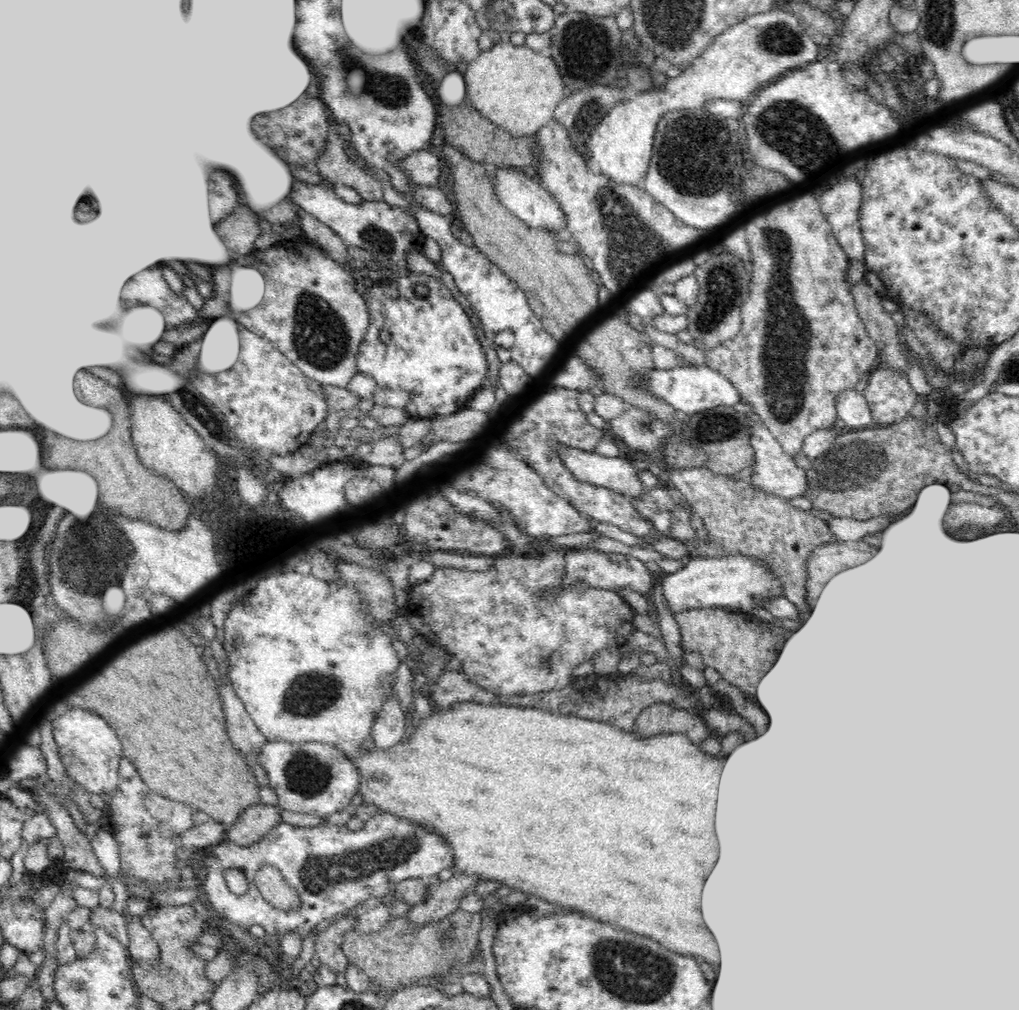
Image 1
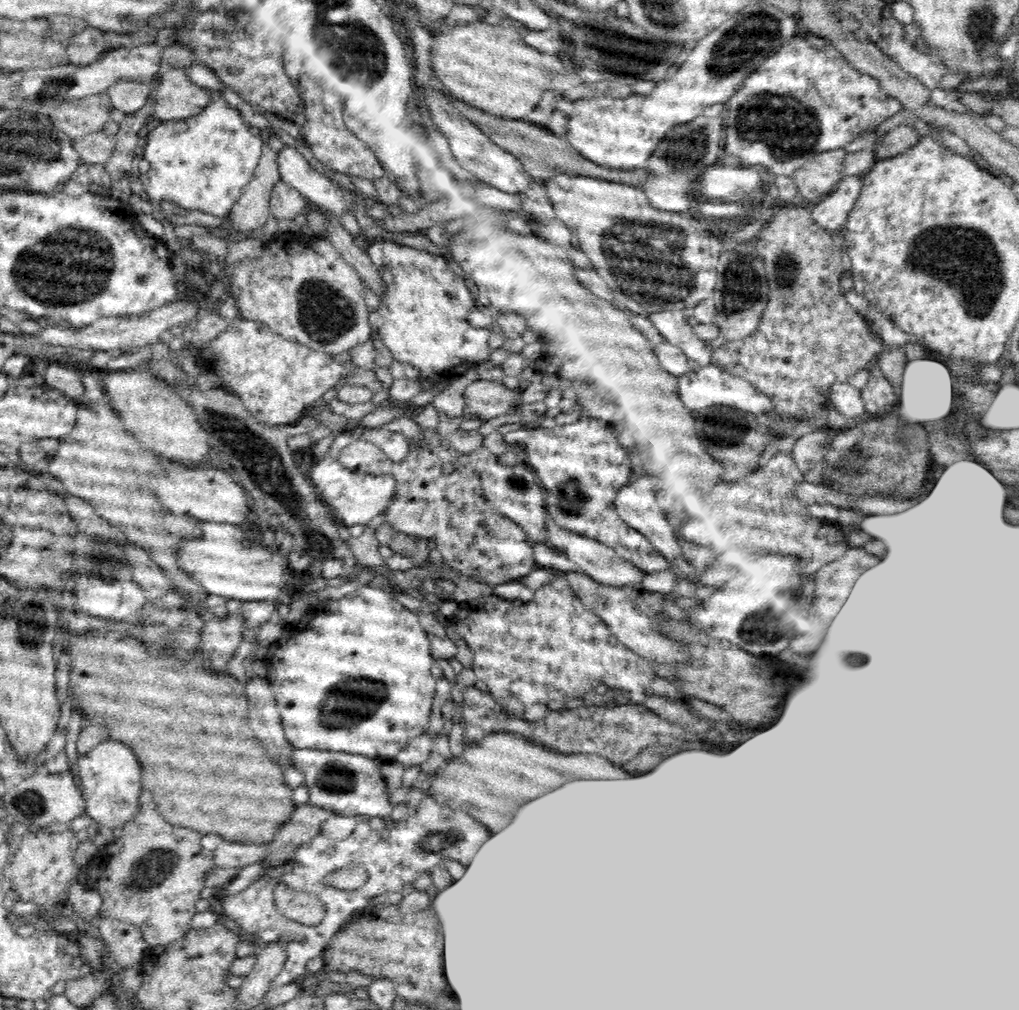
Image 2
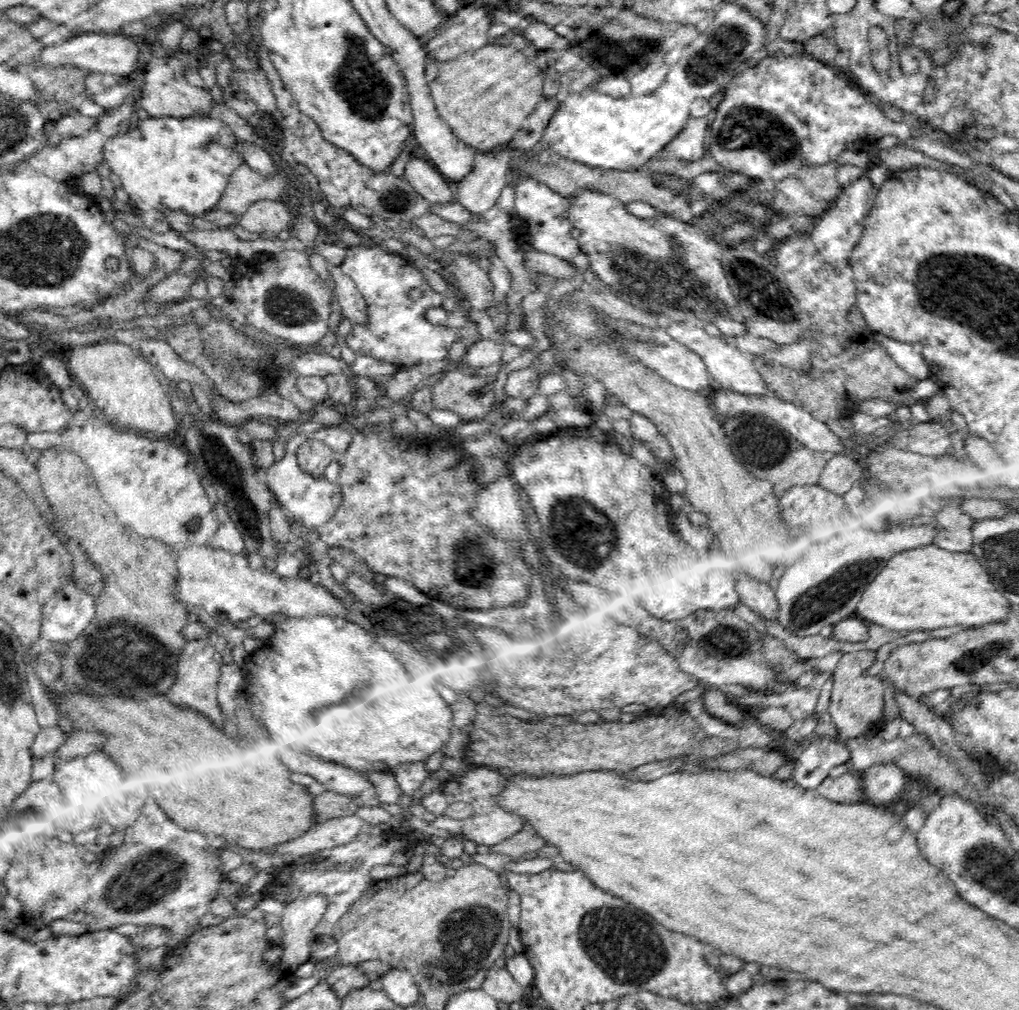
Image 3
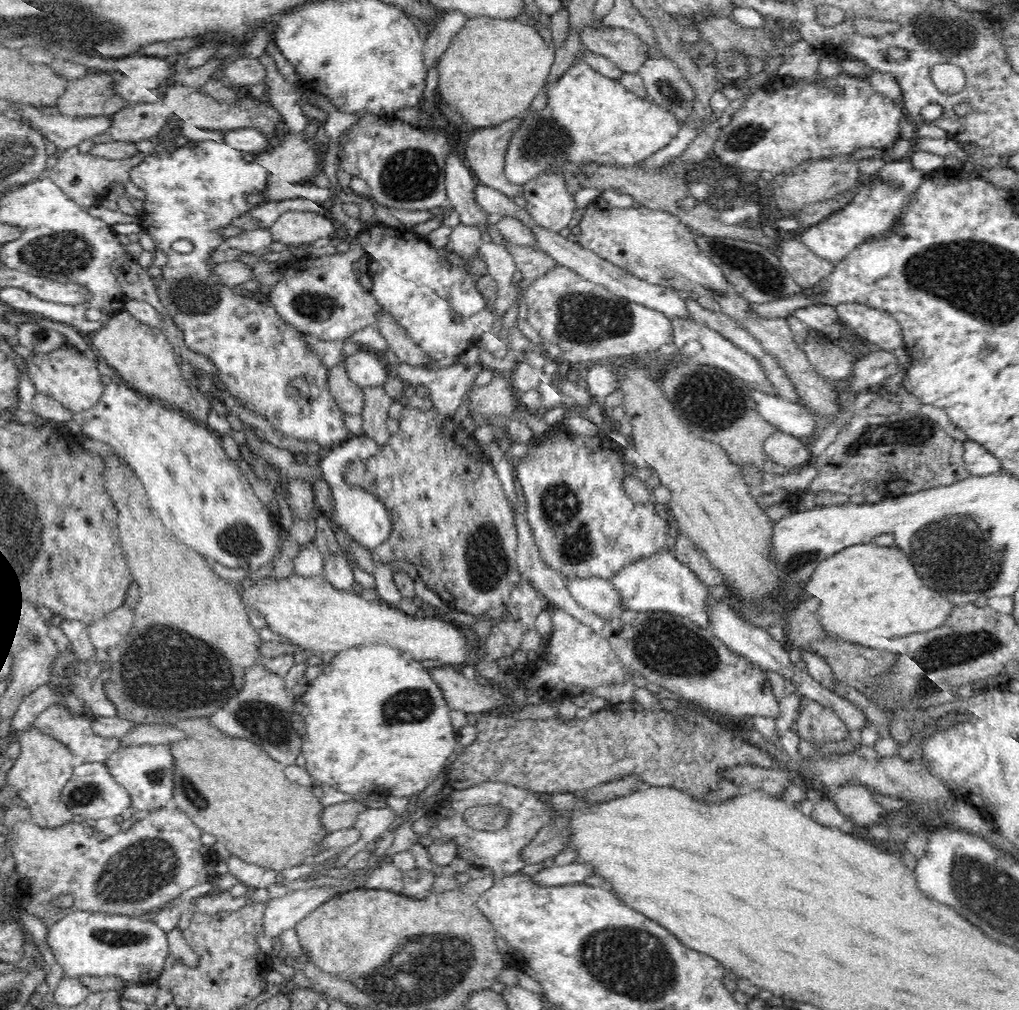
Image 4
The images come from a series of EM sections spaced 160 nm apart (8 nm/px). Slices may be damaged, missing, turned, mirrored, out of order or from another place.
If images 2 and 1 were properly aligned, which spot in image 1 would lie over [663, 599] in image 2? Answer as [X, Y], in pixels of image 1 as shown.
[669, 563]

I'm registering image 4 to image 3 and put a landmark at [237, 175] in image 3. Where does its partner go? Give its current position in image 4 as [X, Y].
[264, 178]

